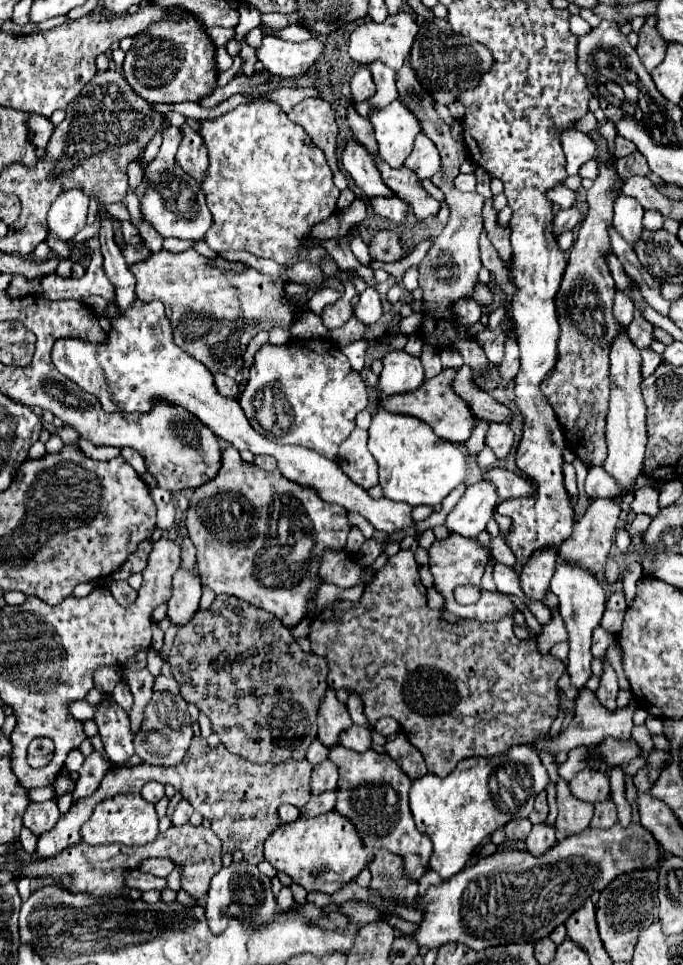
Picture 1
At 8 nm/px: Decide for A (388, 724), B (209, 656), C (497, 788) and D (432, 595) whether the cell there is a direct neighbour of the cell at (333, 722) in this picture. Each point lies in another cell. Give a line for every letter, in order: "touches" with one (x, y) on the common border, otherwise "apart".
A: apart
B: touches (318, 711)
C: apart
D: apart

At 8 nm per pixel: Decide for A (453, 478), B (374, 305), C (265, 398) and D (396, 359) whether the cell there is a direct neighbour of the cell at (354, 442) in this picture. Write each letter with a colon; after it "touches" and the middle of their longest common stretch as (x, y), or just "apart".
A: touches (373, 457)
B: apart
C: touches (342, 442)
D: apart

